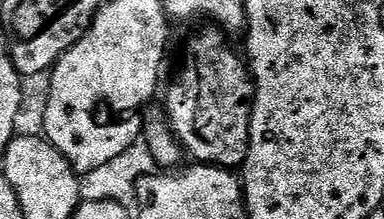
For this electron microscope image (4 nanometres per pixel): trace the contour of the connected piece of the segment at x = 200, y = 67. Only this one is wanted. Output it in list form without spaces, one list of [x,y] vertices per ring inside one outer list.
[[[211,23],[208,24],[208,26],[208,29],[201,30],[200,33],[188,43],[187,62],[183,65],[183,74],[180,75],[179,82],[177,82],[176,85],[173,86],[167,93],[167,113],[171,116],[171,118],[169,118],[169,124],[175,136],[179,138],[179,144],[183,146],[184,150],[186,150],[190,156],[191,153],[195,156],[194,160],[196,162],[204,165],[219,165],[223,169],[235,171],[242,166],[243,160],[247,158],[247,152],[251,146],[251,108],[255,103],[255,82],[253,80],[253,74],[249,68],[248,62],[244,60],[241,53],[241,58],[239,58],[238,51],[235,50],[229,42],[227,42],[228,34],[224,32],[218,24]]]

